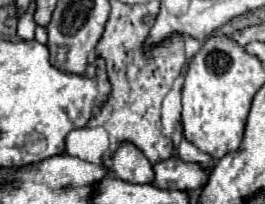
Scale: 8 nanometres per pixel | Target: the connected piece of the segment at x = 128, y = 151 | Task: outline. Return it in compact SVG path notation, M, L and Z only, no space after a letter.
M121 146L117 154L113 154L109 170L125 182L131 184L151 184L153 182L153 166L145 162L141 150L133 150L133 146Z

